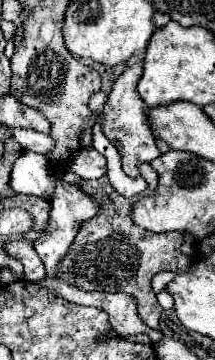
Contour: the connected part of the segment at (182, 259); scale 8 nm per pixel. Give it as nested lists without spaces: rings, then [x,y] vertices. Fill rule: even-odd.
[[[145,164],[145,181],[148,184],[147,191],[131,198],[119,196],[109,184],[107,176],[93,182],[85,180],[81,184],[81,190],[95,196],[101,202],[103,212],[81,224],[79,234],[75,236],[73,244],[69,246],[67,254],[61,258],[57,266],[57,278],[87,292],[105,290],[105,292],[133,294],[139,304],[139,318],[149,328],[159,328],[159,316],[163,310],[155,298],[155,292],[151,290],[151,278],[161,270],[181,272],[183,268],[187,268],[193,260],[193,254],[197,258],[197,240],[195,240],[195,252],[193,252],[191,234],[181,234],[181,232],[155,234],[155,232],[147,232],[145,228],[133,222],[131,218],[133,205],[139,198],[148,196],[157,188],[157,172],[149,164]],[[105,196],[109,196],[109,200],[105,200]]]

